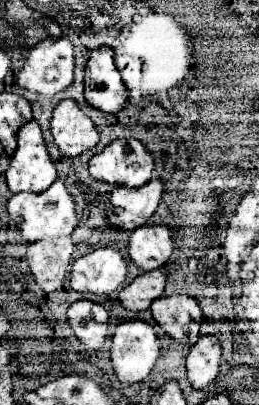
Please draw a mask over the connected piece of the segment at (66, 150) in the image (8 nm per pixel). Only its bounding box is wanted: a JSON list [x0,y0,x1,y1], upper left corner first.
[50,101,98,157]

